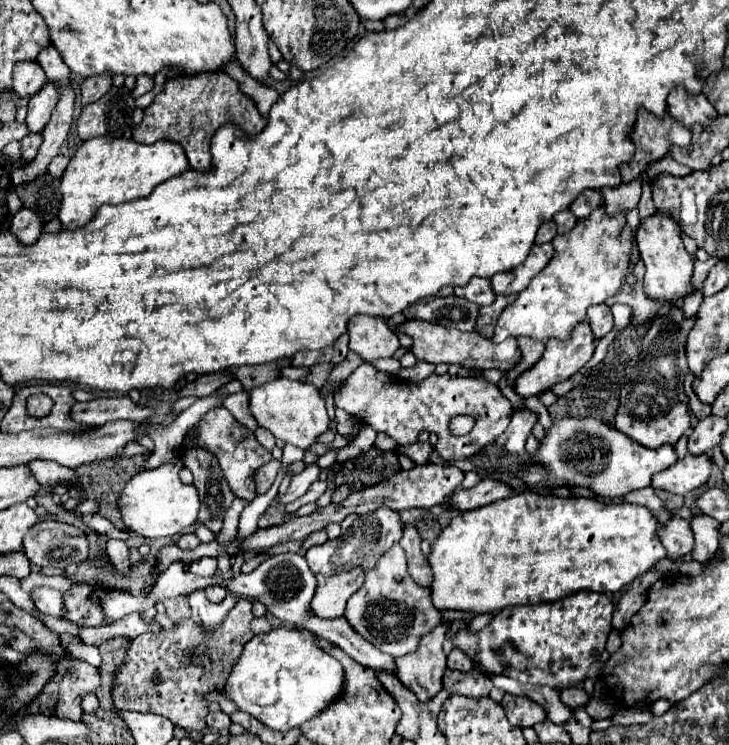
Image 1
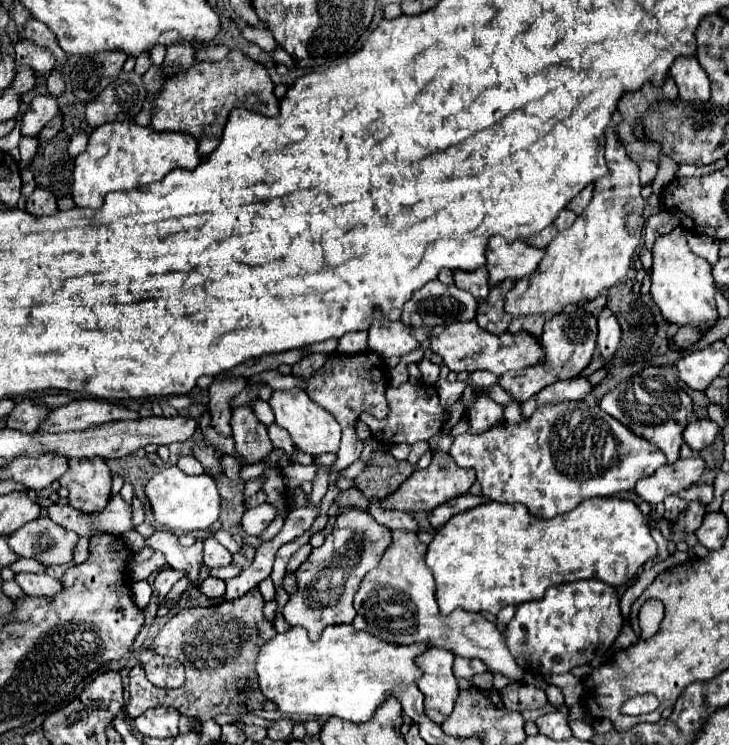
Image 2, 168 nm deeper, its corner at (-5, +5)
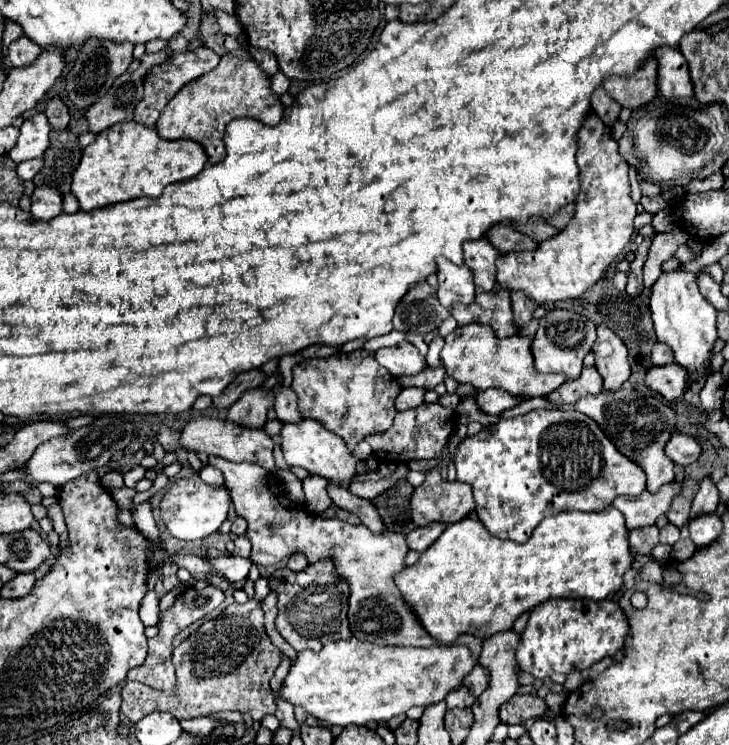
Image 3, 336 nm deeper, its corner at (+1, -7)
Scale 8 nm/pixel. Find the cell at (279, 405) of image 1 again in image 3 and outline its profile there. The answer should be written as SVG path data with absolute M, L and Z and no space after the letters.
M301 418L299 422L285 422L281 426L281 448L283 456L289 466L305 468L311 474L325 476L329 480L347 480L357 474L357 460L355 456L345 448L345 442L341 436L329 432L323 424L311 418Z

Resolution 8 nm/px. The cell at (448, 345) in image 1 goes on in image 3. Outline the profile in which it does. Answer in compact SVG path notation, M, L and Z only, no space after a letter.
M467 324L457 326L447 338L441 350L441 362L445 364L447 376L455 378L459 384L471 384L477 390L487 388L501 388L511 394L523 396L545 396L561 386L565 376L561 374L541 374L533 366L531 354L531 338L529 336L511 336L511 338L497 338L491 328L481 324Z

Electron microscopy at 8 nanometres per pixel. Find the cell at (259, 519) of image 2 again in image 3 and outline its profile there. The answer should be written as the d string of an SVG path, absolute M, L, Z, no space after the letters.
M239 536L239 538L235 538L235 550L233 550L233 554L235 554L235 556L241 556L241 558L247 558L249 552L251 552L249 538L247 538L247 536Z

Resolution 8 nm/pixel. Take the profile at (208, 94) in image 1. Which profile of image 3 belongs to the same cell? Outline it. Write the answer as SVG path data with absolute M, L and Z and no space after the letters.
M223 56L213 72L185 84L185 88L181 88L181 92L171 98L155 126L161 138L187 138L199 142L207 154L207 162L217 164L225 158L225 146L221 140L221 136L225 134L225 126L239 116L255 118L267 126L275 126L283 116L283 106L279 102L279 96L271 92L269 78L255 60Z

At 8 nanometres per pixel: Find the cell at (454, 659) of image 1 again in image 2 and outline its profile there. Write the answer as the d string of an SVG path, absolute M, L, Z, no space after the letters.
M455 658L453 672L457 678L473 678L477 674L485 674L487 668L481 664L481 660L469 660L469 658Z

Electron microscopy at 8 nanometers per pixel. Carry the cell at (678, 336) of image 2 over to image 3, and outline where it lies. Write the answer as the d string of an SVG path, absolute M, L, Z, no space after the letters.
M657 342L657 344L653 346L651 362L653 362L655 366L665 366L665 364L675 362L675 360L673 360L673 352L671 352L671 348L665 346L665 344L659 344L659 342Z

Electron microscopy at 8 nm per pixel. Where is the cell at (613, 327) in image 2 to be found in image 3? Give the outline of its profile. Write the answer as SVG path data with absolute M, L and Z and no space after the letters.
M597 326L597 340L593 344L595 368L603 376L605 390L619 390L629 378L631 368L627 362L627 348L623 340L609 328Z

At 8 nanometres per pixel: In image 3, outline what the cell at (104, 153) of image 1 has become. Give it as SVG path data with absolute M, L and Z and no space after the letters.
M125 122L99 132L95 142L83 150L81 162L73 174L71 194L77 198L83 212L141 196L157 198L165 186L197 176L205 168L205 162L207 156L197 142L163 140L153 128L139 122Z

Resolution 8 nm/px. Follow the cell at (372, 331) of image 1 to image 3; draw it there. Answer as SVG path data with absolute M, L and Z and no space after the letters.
M401 342L389 348L379 348L375 360L385 366L393 376L413 376L425 368L425 358L419 356L419 350L411 342Z

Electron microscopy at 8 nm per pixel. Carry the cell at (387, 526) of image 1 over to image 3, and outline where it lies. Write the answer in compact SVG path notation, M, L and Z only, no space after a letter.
M319 560L307 566L303 572L293 572L287 576L287 568L279 568L271 580L271 590L279 594L279 616L275 626L279 634L299 652L299 650L313 650L319 652L323 644L333 640L347 640L351 638L349 622L347 622L347 600L349 588L345 578L337 574L333 560Z

